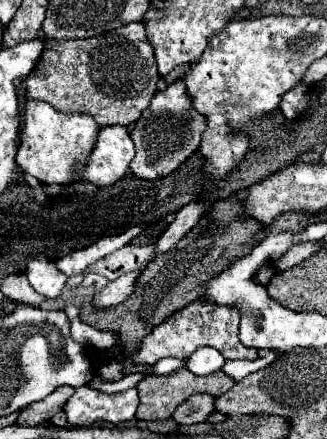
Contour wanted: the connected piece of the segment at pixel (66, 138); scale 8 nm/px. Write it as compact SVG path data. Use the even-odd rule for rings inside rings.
M27 102L17 164L43 184L69 184L69 172L81 156L89 156L99 128L87 114L61 114L47 102Z

